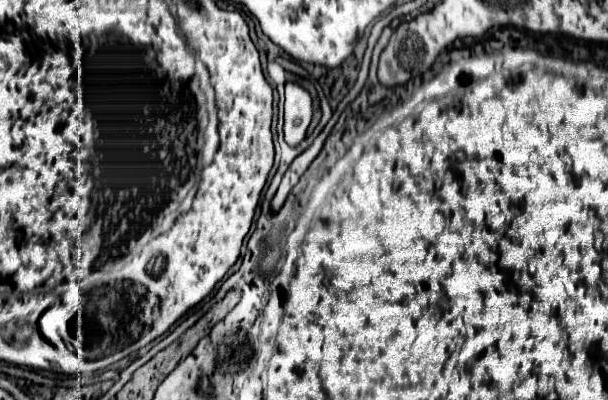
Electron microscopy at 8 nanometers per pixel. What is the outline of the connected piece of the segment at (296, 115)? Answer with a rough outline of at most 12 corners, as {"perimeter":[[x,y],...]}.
{"perimeter":[[286,83],[284,141],[296,147],[310,125],[306,89]]}

